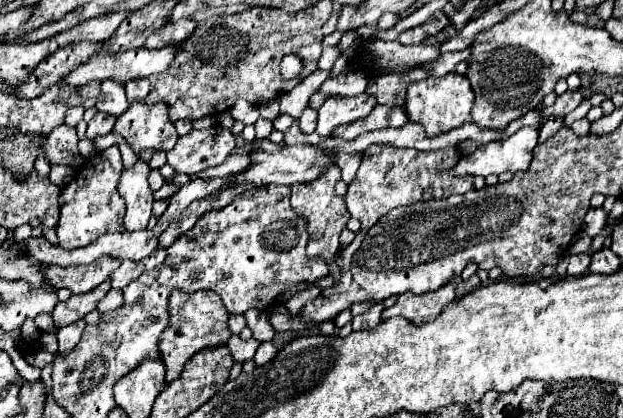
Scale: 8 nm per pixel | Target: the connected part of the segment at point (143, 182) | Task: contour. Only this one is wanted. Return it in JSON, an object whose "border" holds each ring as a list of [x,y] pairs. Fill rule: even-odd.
{"border":[[[137,160],[131,168],[125,168],[121,172],[119,194],[127,202],[127,214],[123,218],[123,226],[129,232],[147,228],[153,206],[153,192],[147,182],[149,172],[151,172],[149,164],[141,160]]]}

